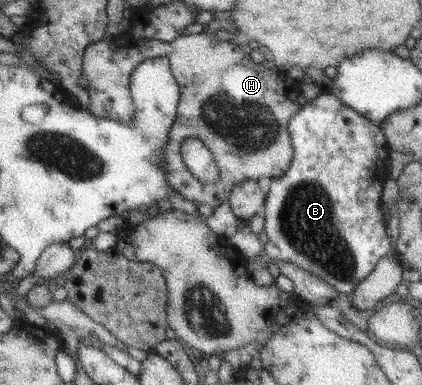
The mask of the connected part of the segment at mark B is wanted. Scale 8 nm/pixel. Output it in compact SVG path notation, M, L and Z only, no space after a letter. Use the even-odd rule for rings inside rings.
M321 92L316 98L307 101L307 103L300 107L300 110L296 112L294 115L290 116L290 120L288 120L288 135L290 135L290 143L292 143L292 158L290 161L290 164L288 165L288 168L286 171L284 171L283 175L280 175L279 177L272 178L272 182L270 183L270 189L266 195L266 198L264 199L264 233L266 234L266 237L268 238L268 241L264 243L262 250L262 256L258 256L258 258L255 259L255 261L258 261L261 265L268 266L269 263L276 262L278 259L280 261L286 261L288 263L292 263L298 268L312 274L316 275L316 277L320 277L320 279L324 280L325 283L328 283L331 287L334 287L334 290L339 294L350 294L354 287L359 283L359 281L362 281L371 271L374 269L374 266L376 265L376 262L381 257L384 257L390 253L390 242L391 237L388 235L388 230L386 229L386 222L382 220L381 217L381 192L382 187L384 184L384 181L386 179L389 179L388 170L385 167L384 161L389 159L389 147L387 146L386 138L384 137L384 134L382 133L381 126L376 125L372 123L369 119L366 119L363 115L358 115L354 109L350 109L350 107L346 107L346 104L342 103L340 99L336 99L334 95L330 94L329 92Z

